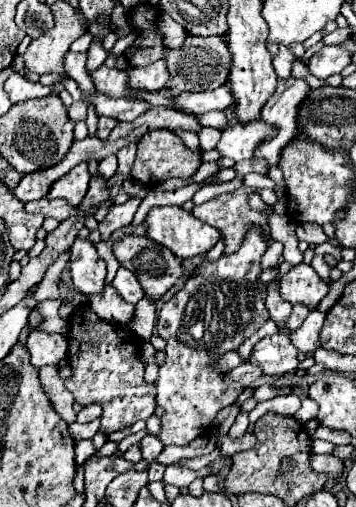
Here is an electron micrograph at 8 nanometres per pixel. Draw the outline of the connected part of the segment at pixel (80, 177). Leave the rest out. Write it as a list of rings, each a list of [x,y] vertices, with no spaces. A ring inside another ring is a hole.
[[[87,162],[77,164],[71,172],[67,172],[67,176],[59,178],[53,186],[51,192],[47,194],[47,198],[63,198],[69,204],[79,206],[83,196],[87,194],[89,188],[89,172],[87,172]]]

